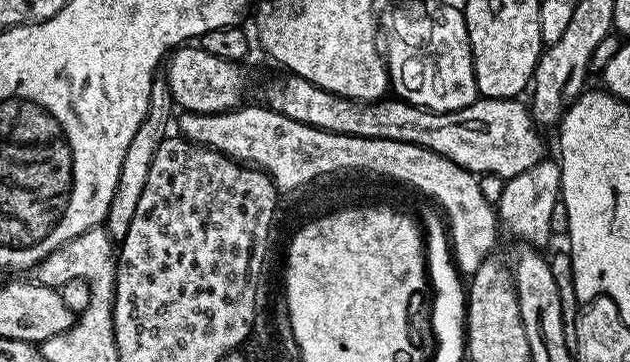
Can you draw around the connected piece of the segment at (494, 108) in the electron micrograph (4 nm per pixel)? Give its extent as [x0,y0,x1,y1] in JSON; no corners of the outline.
[264,76,544,179]

